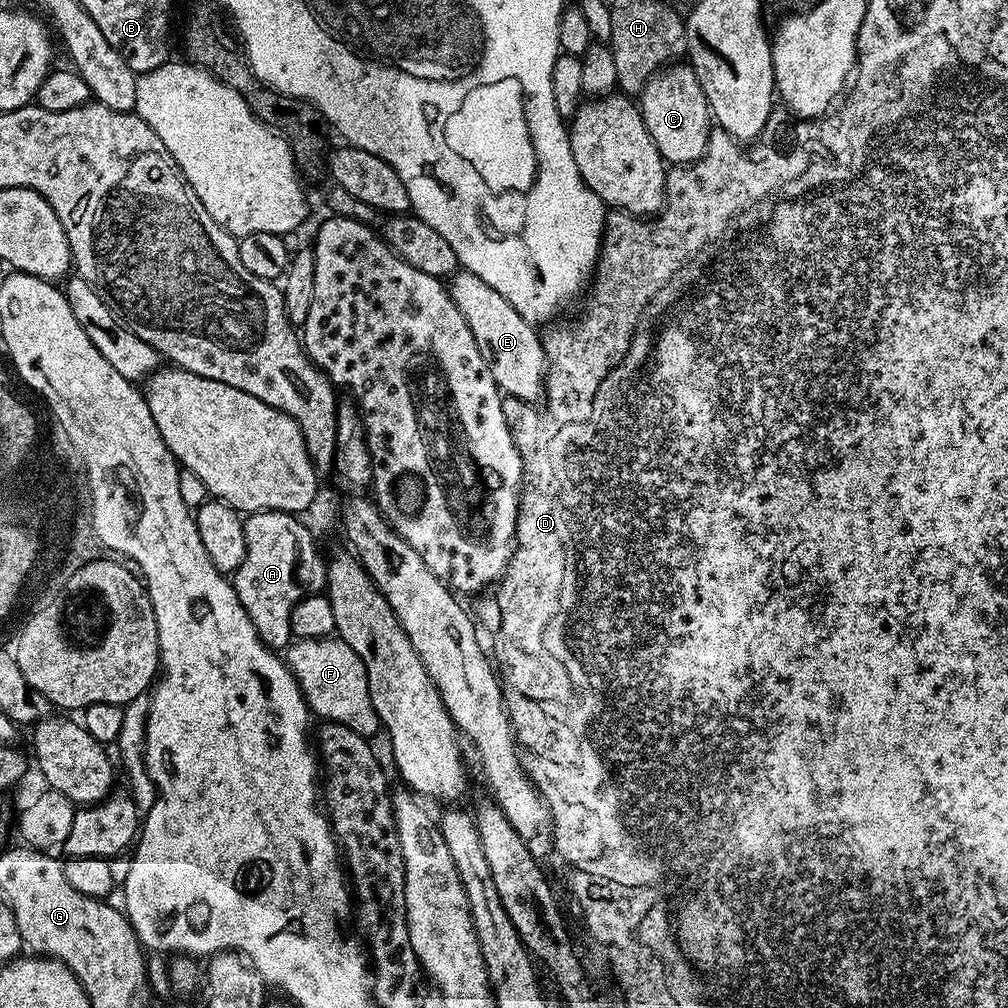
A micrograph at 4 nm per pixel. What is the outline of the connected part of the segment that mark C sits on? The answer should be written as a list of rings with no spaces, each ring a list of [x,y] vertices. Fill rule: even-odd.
[[[673,62],[655,72],[646,82],[638,97],[638,107],[658,146],[660,157],[672,166],[693,164],[708,150],[708,135],[714,131],[714,121],[708,110],[708,99],[696,77],[696,71],[687,62]]]

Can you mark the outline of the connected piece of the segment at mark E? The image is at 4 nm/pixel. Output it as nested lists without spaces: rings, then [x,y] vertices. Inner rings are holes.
[[[457,271],[451,277],[450,291],[452,301],[458,310],[462,310],[462,318],[466,318],[466,326],[470,326],[474,342],[478,342],[478,350],[486,366],[490,366],[490,374],[501,393],[519,400],[539,401],[546,392],[546,361],[541,333],[522,318],[522,314],[498,294],[498,290],[486,286],[483,276]]]

